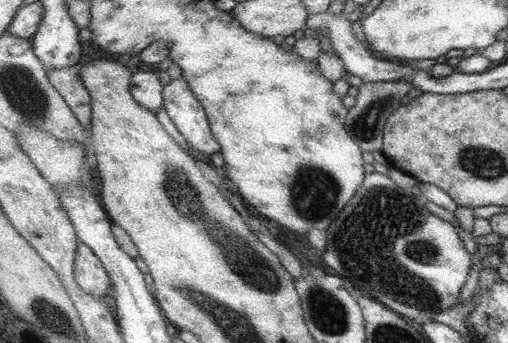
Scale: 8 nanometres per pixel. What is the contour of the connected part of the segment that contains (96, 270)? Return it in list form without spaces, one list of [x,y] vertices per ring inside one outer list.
[[[78,243],[75,260],[75,277],[77,283],[87,292],[96,297],[112,295],[111,277],[103,261],[86,244]]]

